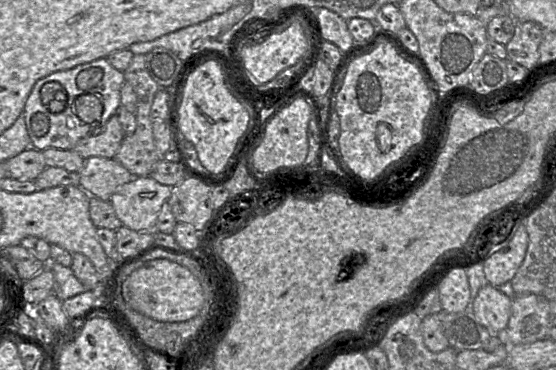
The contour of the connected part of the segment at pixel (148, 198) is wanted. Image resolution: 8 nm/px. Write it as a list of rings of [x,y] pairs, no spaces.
[[[143,176],[118,186],[109,201],[123,226],[145,232],[155,228],[161,207],[171,194],[172,187]]]

